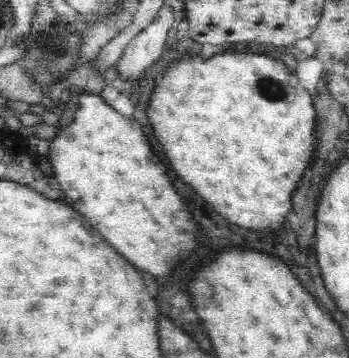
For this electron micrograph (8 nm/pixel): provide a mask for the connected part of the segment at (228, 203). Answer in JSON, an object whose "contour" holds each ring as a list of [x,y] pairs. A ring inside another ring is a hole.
{"contour":[[[218,53],[218,56],[212,56],[208,60],[202,58],[182,58],[180,62],[172,64],[170,70],[164,72],[162,80],[158,82],[152,100],[146,111],[149,123],[152,126],[154,136],[164,146],[164,154],[168,162],[172,164],[174,172],[190,186],[194,188],[208,204],[214,204],[212,208],[232,224],[238,224],[246,230],[252,232],[276,232],[288,218],[288,212],[292,210],[292,192],[296,190],[302,174],[306,172],[312,156],[315,155],[315,128],[317,127],[317,114],[312,96],[308,90],[300,83],[299,79],[292,71],[279,60],[272,60],[271,56],[262,56],[260,53],[251,54],[227,54]]]}

